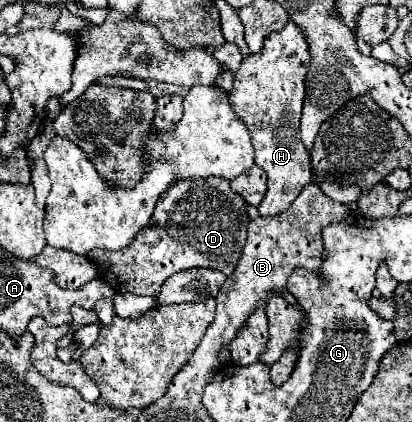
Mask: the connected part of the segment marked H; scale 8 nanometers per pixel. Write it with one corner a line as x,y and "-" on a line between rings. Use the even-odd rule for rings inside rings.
288,21
282,31
270,33
264,39
260,53
244,57
236,71
234,89
228,95
234,113
244,121
254,145
254,163
268,175
268,191
258,205
260,215
274,217
288,209
296,193
312,181
310,155
300,145
300,113
306,95
304,79
310,69
310,47
304,33
294,21

